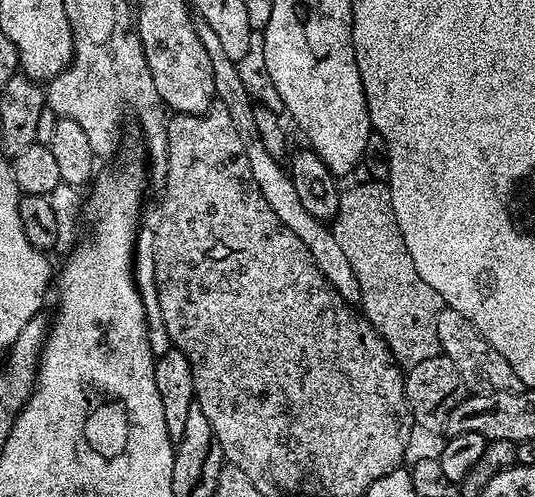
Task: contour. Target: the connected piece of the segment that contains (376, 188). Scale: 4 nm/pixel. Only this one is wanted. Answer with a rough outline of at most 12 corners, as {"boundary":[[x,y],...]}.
{"boundary":[[391,188],[339,197],[331,230],[362,314],[400,366],[440,354],[445,308],[413,264]]}

